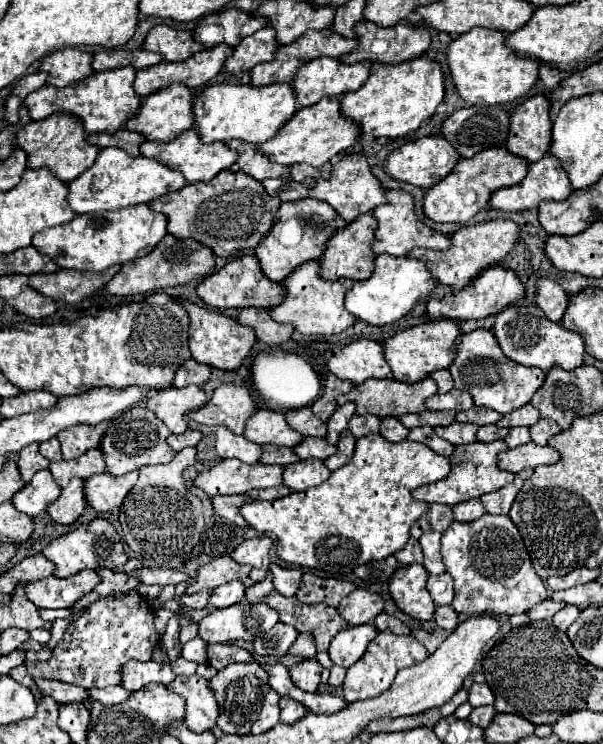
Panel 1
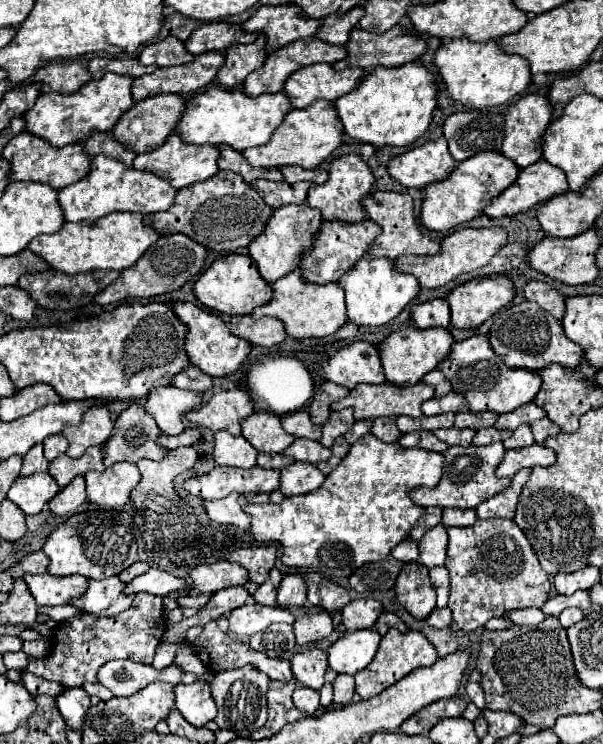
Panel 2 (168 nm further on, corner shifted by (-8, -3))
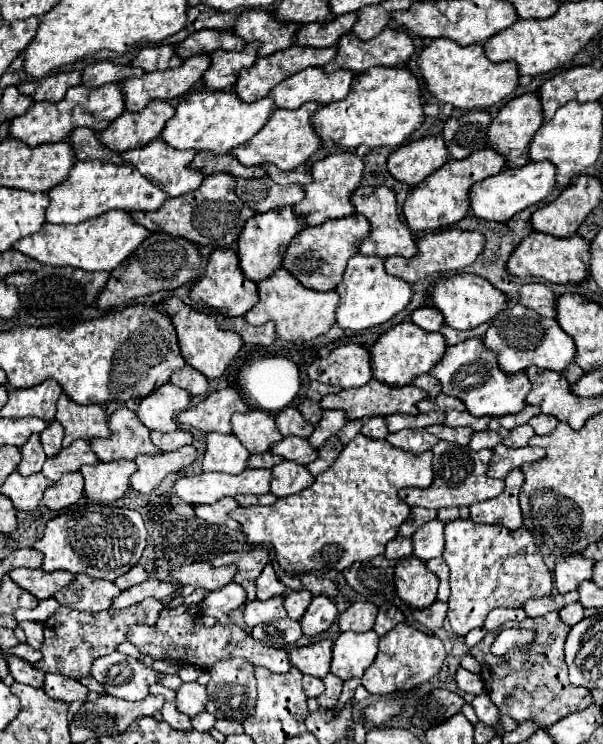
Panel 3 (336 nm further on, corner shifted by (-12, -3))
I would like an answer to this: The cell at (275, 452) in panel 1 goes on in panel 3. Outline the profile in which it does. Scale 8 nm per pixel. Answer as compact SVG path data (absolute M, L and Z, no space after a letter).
M252 455L248 459L248 467L272 467L272 463L280 463L280 457L272 457L272 455Z

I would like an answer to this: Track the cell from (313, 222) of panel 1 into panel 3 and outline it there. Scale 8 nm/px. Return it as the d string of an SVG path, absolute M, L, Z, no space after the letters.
M278 207L278 209L272 209L268 213L258 213L252 219L248 219L238 239L238 257L240 257L240 267L244 275L256 283L268 279L268 275L272 275L276 269L282 267L284 249L288 249L288 243L304 227L308 227L306 219L298 215L292 207Z

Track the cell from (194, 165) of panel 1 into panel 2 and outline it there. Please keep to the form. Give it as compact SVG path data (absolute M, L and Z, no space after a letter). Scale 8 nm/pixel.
M172 133L164 141L164 145L160 145L158 149L152 149L148 153L138 153L134 159L134 169L150 171L150 173L162 177L172 187L176 187L176 191L178 191L182 187L188 187L192 183L202 183L208 177L216 175L218 173L216 161L218 161L218 149L216 147L196 147L196 145L188 145L188 143L184 145L184 143L180 143L180 139L176 139L176 133Z

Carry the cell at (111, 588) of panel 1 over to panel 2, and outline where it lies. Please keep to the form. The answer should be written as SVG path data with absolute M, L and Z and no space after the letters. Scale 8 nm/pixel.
M108 577L108 579L88 579L88 589L80 599L72 599L70 605L78 607L84 613L92 613L92 615L116 615L124 609L130 607L130 603L134 601L134 595L124 595L124 583L118 577Z

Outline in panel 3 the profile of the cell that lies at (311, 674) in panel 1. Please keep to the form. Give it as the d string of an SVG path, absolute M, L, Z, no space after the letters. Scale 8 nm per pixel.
M324 639L306 647L298 647L290 651L292 665L304 673L318 679L324 679L326 673L330 673L330 661L332 661L332 641Z

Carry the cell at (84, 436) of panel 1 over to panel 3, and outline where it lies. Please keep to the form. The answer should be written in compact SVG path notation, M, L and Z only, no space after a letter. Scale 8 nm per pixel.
M60 395L58 399L58 411L56 419L62 423L66 435L62 445L70 447L76 439L96 439L96 437L108 437L108 417L100 405L78 405L70 401L66 395Z

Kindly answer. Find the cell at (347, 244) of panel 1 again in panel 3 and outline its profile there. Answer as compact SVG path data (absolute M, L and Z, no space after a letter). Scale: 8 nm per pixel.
M358 213L342 219L334 219L334 221L330 219L330 221L324 221L322 225L306 227L288 245L282 267L286 267L308 289L316 289L316 291L334 289L344 275L348 259L358 253L358 245L368 235L370 235L370 223L364 215L358 215Z

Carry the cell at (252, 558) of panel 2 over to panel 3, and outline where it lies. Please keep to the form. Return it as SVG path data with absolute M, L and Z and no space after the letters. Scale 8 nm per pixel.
M264 547L252 549L252 551L234 551L234 553L222 553L218 555L212 565L214 567L222 567L222 565L230 565L236 563L238 565L238 573L234 577L236 583L242 583L246 579L254 581L256 577L260 577L260 571L266 567L266 563L270 561L270 553Z

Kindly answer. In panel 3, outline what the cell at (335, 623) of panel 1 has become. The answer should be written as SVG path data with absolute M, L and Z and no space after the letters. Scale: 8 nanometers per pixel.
M268 563L262 571L262 575L256 579L256 597L266 601L276 595L284 595L284 583L280 583L280 579L276 577L276 571Z

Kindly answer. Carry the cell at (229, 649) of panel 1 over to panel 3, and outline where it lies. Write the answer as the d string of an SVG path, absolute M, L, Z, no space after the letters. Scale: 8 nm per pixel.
M184 605L174 607L174 609L164 607L158 623L152 627L146 627L146 625L130 627L128 641L134 643L142 653L154 659L174 659L180 663L190 663L200 669L210 669L214 663L224 661L224 659L234 659L234 657L244 657L252 665L266 667L274 673L286 673L292 667L288 653L284 649L272 649L272 647L262 645L260 641L244 633L238 625L234 625L228 617L220 617L214 627L204 627L200 617L188 615L188 609Z

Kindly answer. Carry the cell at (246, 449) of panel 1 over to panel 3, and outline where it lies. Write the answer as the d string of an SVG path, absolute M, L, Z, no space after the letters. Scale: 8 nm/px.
M208 433L202 469L238 475L240 471L246 469L248 457L250 457L248 449L240 443L240 439L236 439L236 435Z

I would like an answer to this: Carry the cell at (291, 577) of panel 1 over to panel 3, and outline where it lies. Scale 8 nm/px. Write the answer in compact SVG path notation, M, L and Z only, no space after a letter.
M288 591L284 597L284 609L288 611L290 619L300 619L304 615L304 611L308 609L312 601L312 593L310 591Z

